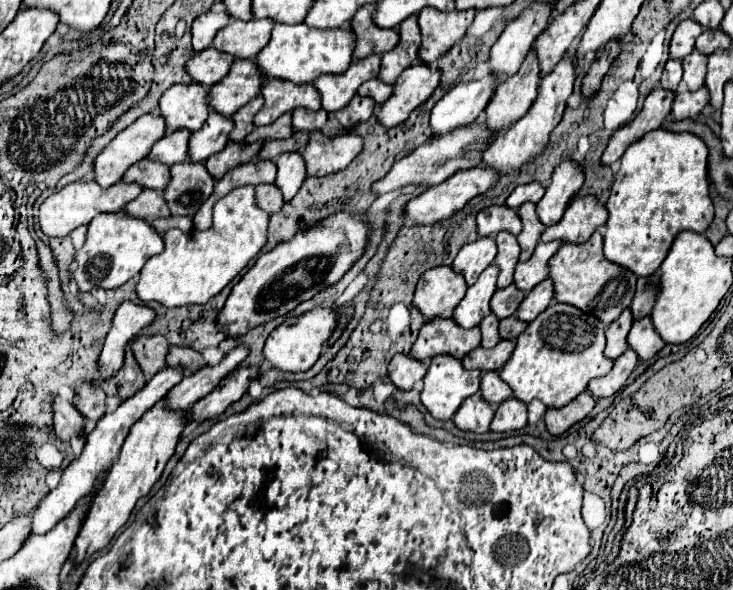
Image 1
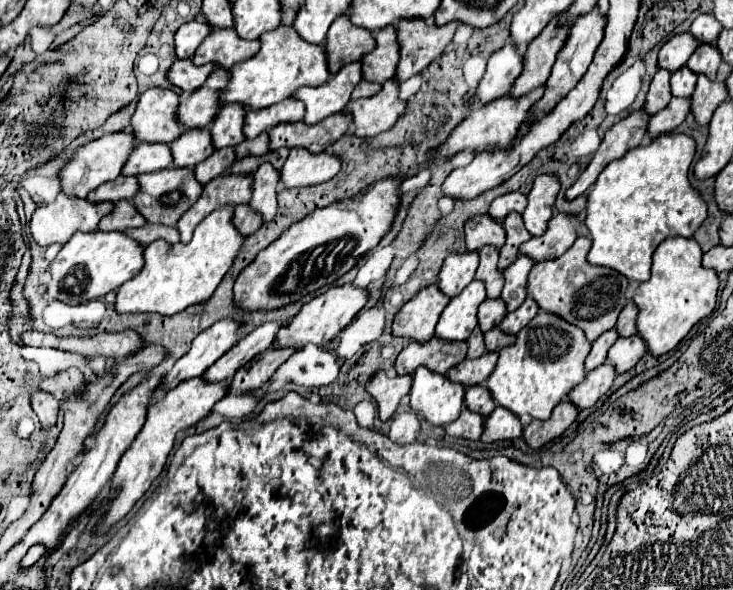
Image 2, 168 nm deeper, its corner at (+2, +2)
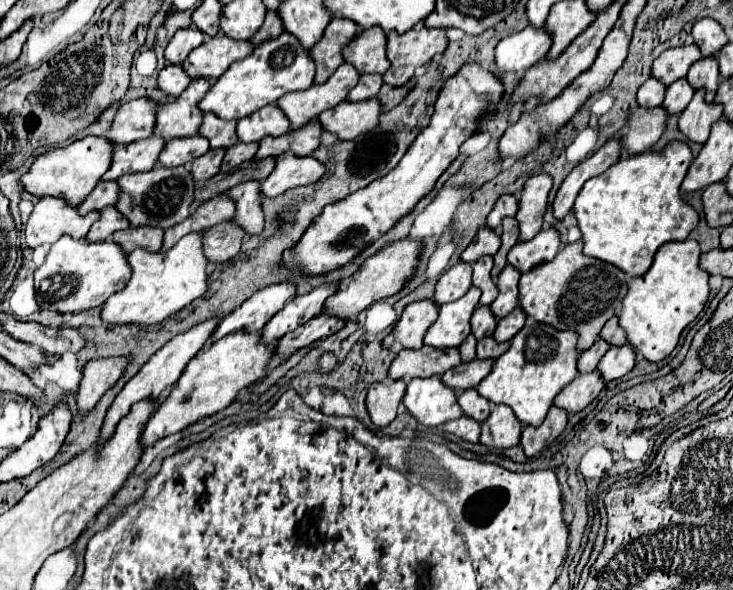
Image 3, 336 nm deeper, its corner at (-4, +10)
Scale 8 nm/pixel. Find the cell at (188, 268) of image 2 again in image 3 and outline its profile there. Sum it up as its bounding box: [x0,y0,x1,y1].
[102,233,208,325]

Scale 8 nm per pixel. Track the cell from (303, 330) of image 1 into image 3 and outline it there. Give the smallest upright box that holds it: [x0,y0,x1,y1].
[322,239,422,321]

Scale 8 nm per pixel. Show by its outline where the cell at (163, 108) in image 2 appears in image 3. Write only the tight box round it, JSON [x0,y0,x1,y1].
[108,97,158,143]

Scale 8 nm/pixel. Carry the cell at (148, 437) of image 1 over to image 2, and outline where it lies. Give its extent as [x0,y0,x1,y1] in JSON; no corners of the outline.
[100,377,230,533]

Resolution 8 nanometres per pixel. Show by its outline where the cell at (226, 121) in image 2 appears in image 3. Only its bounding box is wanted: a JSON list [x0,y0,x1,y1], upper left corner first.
[198,113,240,149]

